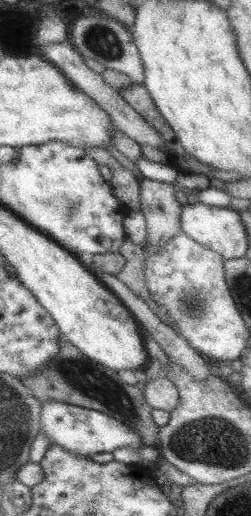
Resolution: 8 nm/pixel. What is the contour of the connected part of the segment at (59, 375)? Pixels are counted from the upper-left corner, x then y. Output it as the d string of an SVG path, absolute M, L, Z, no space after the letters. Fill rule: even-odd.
M62 335L57 336L58 350L52 358L43 364L35 373L28 373L22 378L22 384L32 390L34 398L42 402L63 402L99 410L101 413L124 421L140 436L142 445L156 448L158 427L153 423L151 410L153 409L135 386L122 384L112 369L98 364L85 357L73 344Z

